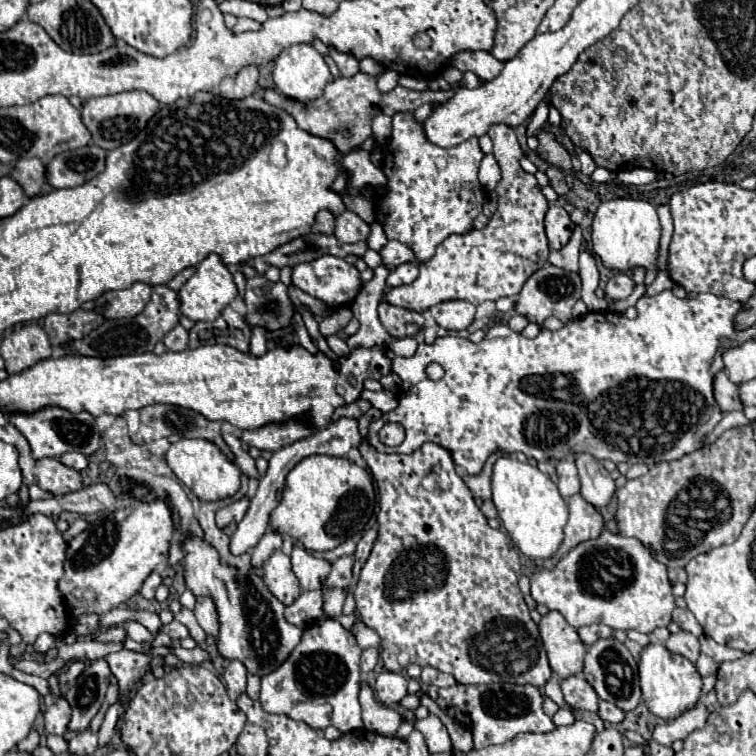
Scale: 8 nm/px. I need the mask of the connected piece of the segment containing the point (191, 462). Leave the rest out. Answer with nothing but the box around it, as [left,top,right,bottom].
[167,439,241,501]

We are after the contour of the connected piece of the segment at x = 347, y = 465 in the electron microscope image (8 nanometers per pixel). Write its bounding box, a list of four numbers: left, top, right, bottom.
[271,455,377,551]

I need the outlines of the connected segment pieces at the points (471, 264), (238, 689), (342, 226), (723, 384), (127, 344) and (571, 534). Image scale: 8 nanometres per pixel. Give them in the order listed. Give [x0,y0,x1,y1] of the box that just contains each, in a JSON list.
[[387,125,549,311],[223,661,247,701],[335,211,371,243],[715,371,743,413],[61,285,179,357],[553,495,603,559]]

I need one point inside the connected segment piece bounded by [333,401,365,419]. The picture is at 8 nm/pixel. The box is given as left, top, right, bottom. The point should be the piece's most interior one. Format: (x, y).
(353, 411)

